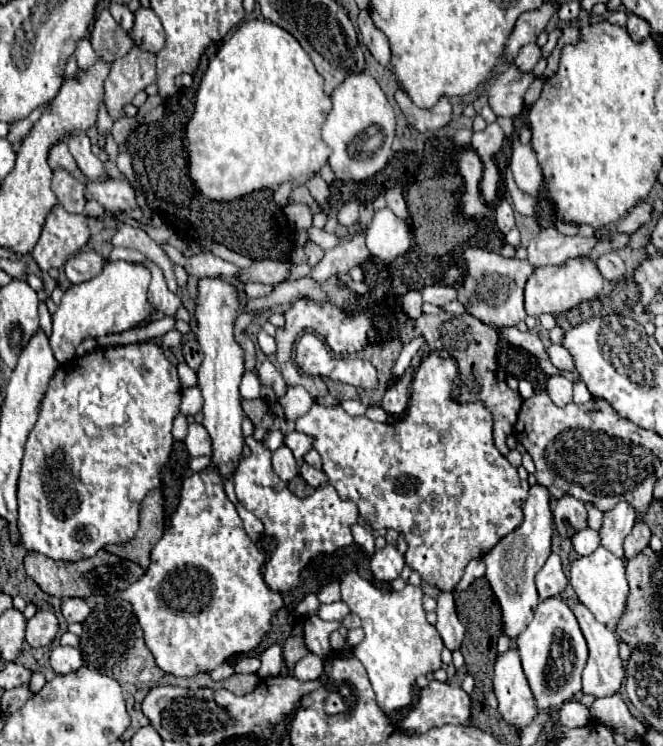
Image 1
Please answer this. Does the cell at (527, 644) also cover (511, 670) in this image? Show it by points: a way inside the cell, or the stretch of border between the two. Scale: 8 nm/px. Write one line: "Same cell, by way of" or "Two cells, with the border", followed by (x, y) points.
Two cells, with the border (516, 648), (519, 650), (522, 668), (525, 672), (527, 681), (529, 682), (529, 687), (533, 692), (533, 697), (535, 698), (535, 703), (538, 710)

